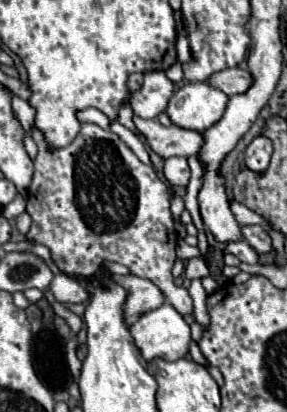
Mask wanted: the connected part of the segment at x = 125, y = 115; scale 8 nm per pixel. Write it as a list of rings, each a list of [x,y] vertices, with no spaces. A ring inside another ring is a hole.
[[[128,102],[122,104],[120,114],[118,114],[118,122],[120,122],[122,126],[126,126],[128,130],[132,130],[136,136],[140,136],[140,132],[136,130],[136,126],[134,126],[134,122],[132,122],[132,114],[130,114],[130,106],[128,106]]]

